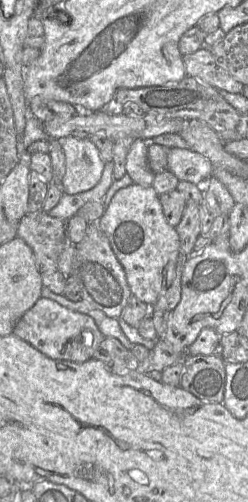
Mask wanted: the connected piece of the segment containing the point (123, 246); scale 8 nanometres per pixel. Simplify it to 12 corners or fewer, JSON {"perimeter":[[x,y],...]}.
{"perimeter":[[152,186],[115,193],[97,222],[132,294],[173,283],[178,233]]}

